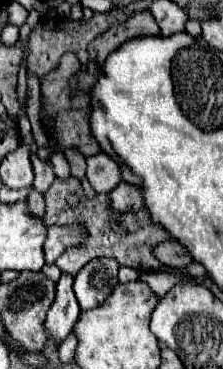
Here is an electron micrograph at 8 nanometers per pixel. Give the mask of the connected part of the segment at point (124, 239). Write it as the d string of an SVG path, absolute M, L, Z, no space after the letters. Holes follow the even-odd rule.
M68 176L66 180L56 178L54 184L50 186L50 190L44 194L44 198L46 198L46 216L44 216L46 226L82 224L88 234L82 244L68 248L66 254L62 254L56 260L56 264L62 272L76 276L84 264L88 264L90 260L96 260L96 258L114 258L114 260L118 260L118 264L130 266L134 270L158 270L158 268L162 268L162 262L154 256L152 250L156 244L160 244L164 240L172 240L172 236L162 226L154 226L146 208L138 210L136 214L134 212L118 214L112 210L108 194L98 194L96 198L86 198L82 192L80 180L74 176ZM70 192L76 192L80 198L80 204L76 208L70 208L66 204L66 198Z

